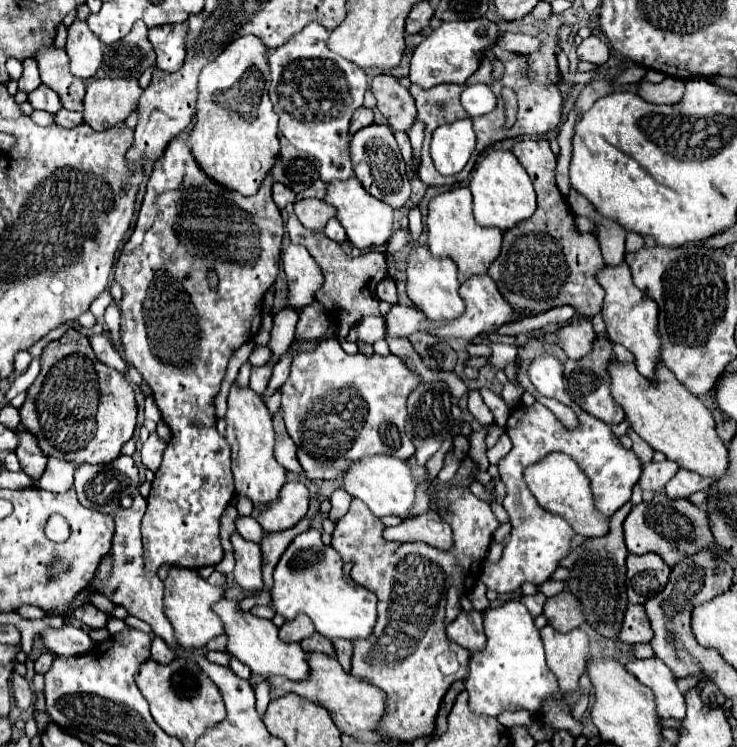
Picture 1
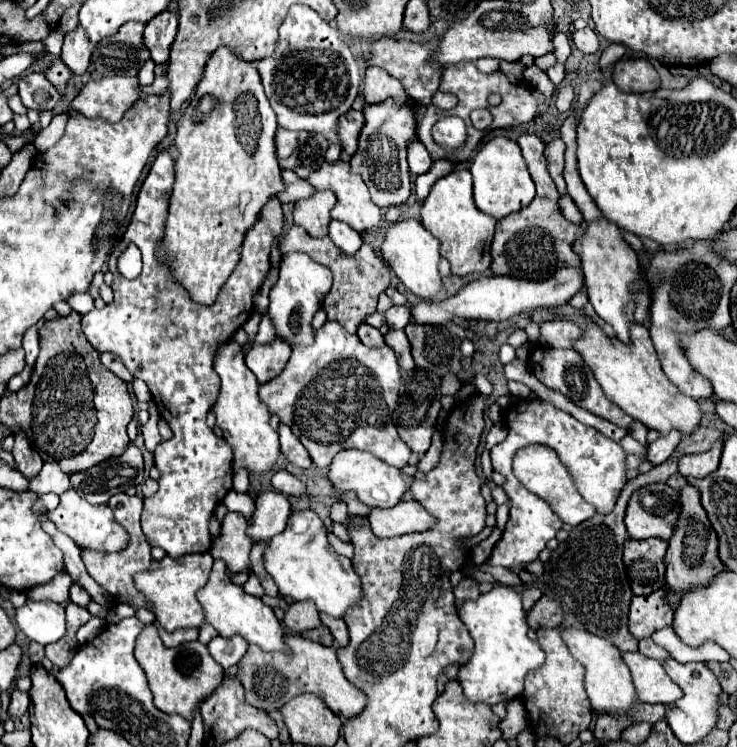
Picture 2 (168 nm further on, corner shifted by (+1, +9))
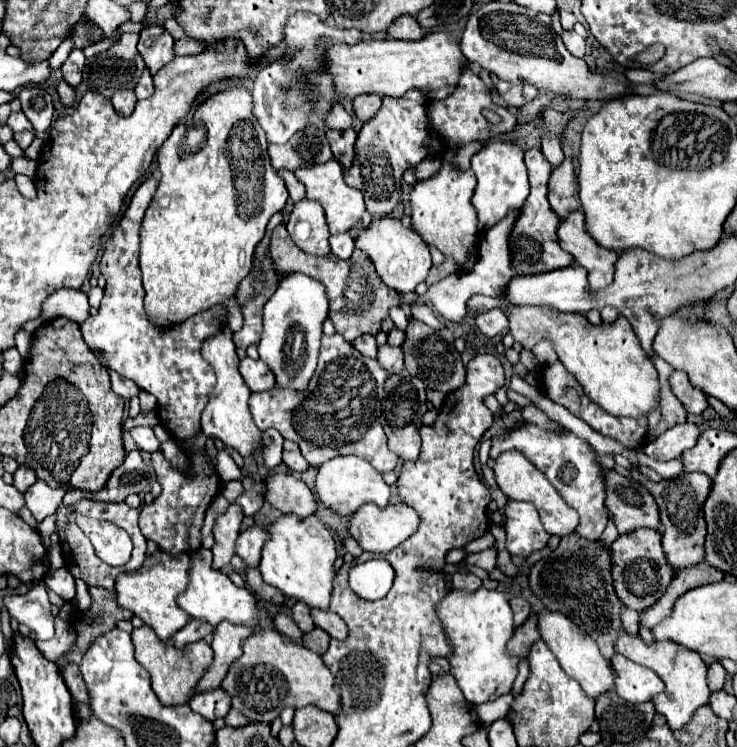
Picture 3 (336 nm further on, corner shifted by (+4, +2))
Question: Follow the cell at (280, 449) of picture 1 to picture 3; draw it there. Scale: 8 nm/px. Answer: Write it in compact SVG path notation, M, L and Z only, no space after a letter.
M284 441L284 453L282 453L282 463L290 467L292 471L306 471L310 465L302 457L298 445L294 441Z

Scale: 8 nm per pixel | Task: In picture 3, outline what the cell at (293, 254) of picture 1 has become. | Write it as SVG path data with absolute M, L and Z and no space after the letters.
M294 271L280 279L278 289L264 305L264 333L258 343L260 359L274 371L276 385L302 389L316 369L322 323L328 317L326 287L308 275Z

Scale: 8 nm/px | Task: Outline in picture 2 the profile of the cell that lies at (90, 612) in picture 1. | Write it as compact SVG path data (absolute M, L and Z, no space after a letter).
M71 584L69 598L71 598L71 602L75 602L75 604L79 604L79 606L83 606L83 608L87 608L87 604L89 604L89 600L91 600L91 596L89 596L79 584Z

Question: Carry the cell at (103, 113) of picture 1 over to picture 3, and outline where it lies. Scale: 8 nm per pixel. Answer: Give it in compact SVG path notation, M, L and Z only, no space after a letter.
M120 89L112 95L112 105L114 105L114 111L120 115L120 117L128 117L132 115L134 111L134 105L136 105L136 95L134 91L130 89Z

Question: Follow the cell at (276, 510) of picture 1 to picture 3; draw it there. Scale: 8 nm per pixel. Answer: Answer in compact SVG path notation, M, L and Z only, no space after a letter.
M254 523L252 527L240 533L236 541L236 555L240 555L248 567L258 567L260 551L268 539L268 523Z

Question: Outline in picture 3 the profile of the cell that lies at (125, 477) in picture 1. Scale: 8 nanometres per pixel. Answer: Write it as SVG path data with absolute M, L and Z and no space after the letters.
M130 451L124 459L124 463L112 471L108 483L100 489L100 491L78 491L78 489L70 489L64 495L64 503L80 503L84 499L90 501L124 501L126 495L130 493L144 493L144 489L148 489L148 481L146 481L146 465L140 457L138 451Z

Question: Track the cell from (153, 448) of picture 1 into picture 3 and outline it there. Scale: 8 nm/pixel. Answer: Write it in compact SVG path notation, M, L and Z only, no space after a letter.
M134 427L130 433L132 433L132 439L138 443L138 447L142 451L148 451L148 453L158 451L160 441L156 439L156 435L154 435L154 431L150 427Z

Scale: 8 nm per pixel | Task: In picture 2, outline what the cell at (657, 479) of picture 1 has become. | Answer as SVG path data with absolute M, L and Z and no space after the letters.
M677 430L669 432L667 436L659 436L653 444L649 444L649 462L653 466L665 462L673 454L673 450L677 448L679 440L681 440L681 432L677 432Z

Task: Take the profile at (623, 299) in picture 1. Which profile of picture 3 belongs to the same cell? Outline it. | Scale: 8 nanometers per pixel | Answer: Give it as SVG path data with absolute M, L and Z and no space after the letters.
M574 211L566 219L562 219L558 227L558 239L560 247L568 251L576 259L576 263L588 271L588 283L592 291L612 285L614 263L618 259L618 253L600 247L590 237L590 233L586 231L586 221L582 211Z

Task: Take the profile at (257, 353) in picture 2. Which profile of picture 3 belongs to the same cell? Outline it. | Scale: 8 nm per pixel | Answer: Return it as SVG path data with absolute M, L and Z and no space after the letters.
M246 355L244 359L240 359L240 373L244 375L250 391L266 391L276 385L274 373L270 371L270 367L266 367L262 359L250 359Z

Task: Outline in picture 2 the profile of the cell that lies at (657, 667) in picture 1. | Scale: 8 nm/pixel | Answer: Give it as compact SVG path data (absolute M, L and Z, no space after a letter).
M625 652L623 662L631 670L637 698L647 704L669 704L683 696L681 688L667 676L659 660L647 658L641 652Z

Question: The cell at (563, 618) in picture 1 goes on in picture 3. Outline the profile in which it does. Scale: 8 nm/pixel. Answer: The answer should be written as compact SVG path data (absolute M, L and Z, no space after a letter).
M530 615L530 619L514 631L514 637L510 639L510 651L514 651L514 655L518 655L520 659L528 657L532 643L538 639L540 639L538 619L536 619L536 615Z

